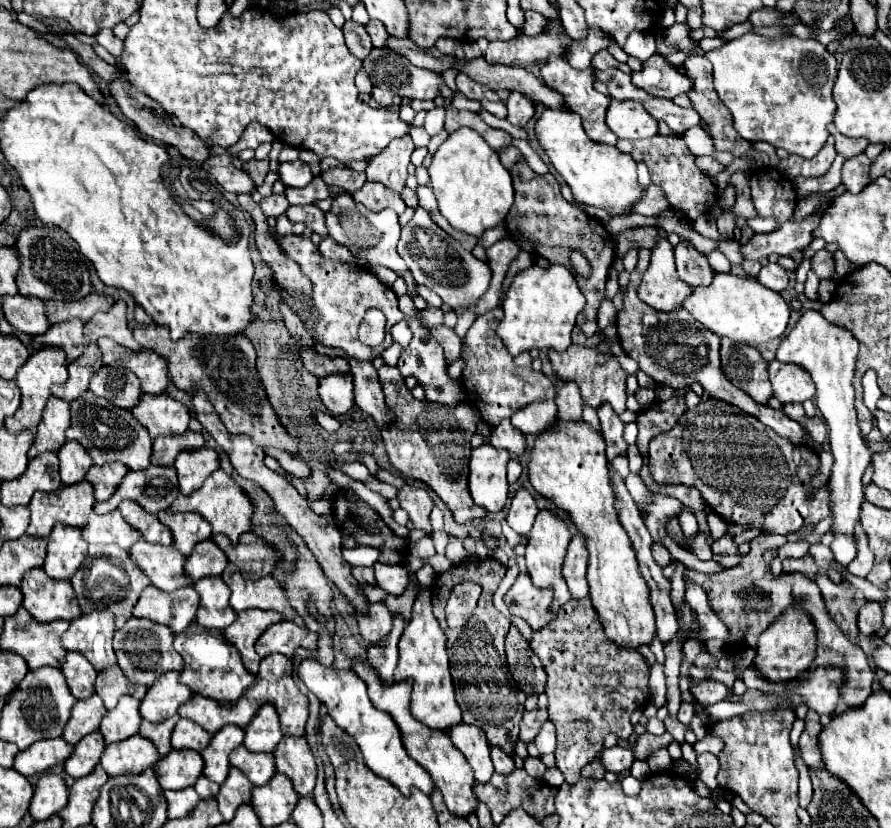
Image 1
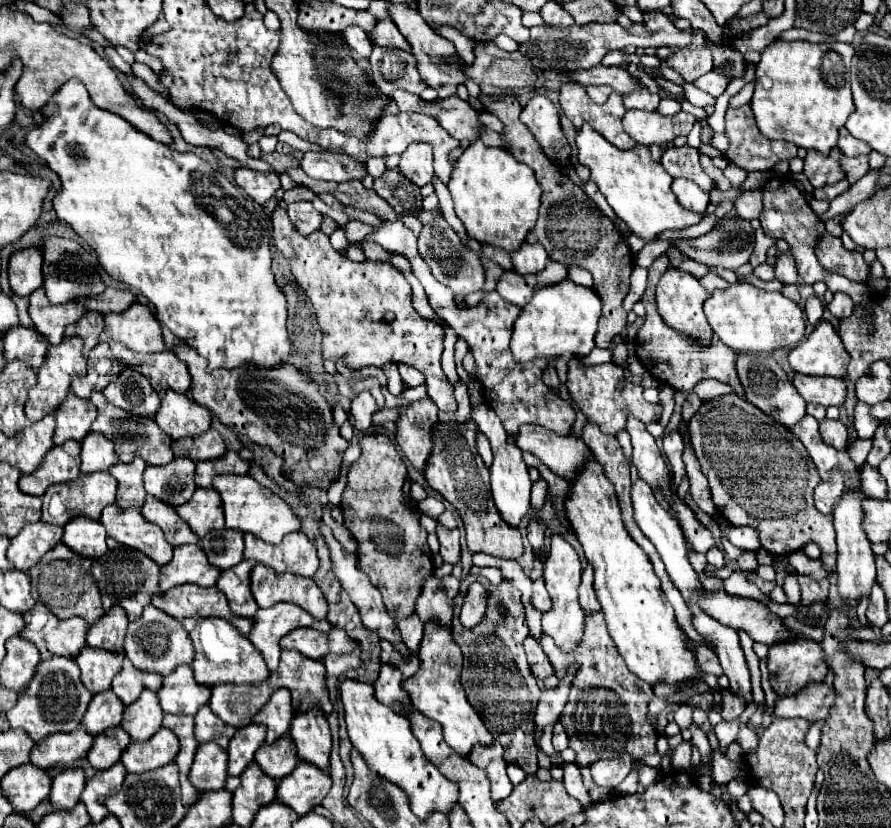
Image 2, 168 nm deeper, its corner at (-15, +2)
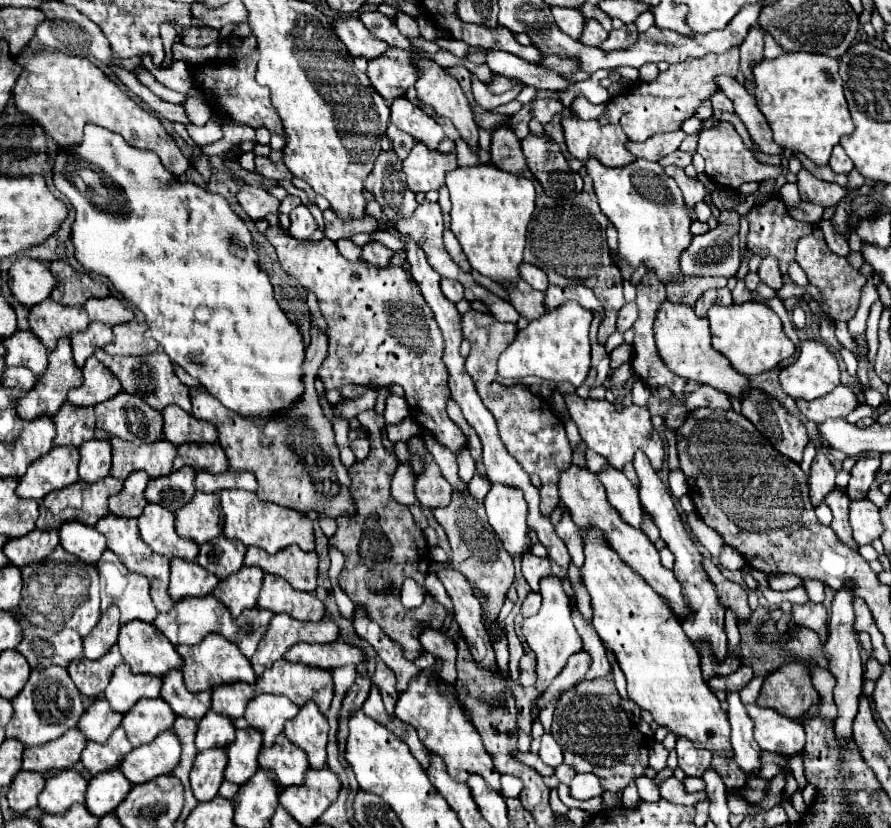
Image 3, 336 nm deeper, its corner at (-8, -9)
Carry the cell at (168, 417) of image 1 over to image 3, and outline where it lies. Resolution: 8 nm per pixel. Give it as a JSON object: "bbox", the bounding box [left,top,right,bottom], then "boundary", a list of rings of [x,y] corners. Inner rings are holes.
{"bbox":[162,405,218,447],"boundary":[[[170,405],[162,411],[164,415],[164,429],[162,437],[176,447],[182,443],[216,443],[218,433],[216,427],[208,421],[200,421],[180,409],[178,405]]]}

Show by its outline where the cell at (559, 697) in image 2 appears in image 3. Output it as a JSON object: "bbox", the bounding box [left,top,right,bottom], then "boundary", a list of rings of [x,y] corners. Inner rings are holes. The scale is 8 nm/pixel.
{"bbox":[532,651,590,717],"boundary":[[[580,651],[580,653],[576,653],[576,657],[570,657],[568,659],[568,665],[562,669],[562,673],[560,673],[560,677],[556,677],[554,681],[552,681],[552,685],[542,693],[542,697],[536,701],[536,707],[538,707],[538,711],[534,711],[532,715],[534,717],[538,717],[538,713],[550,703],[550,701],[554,701],[554,699],[558,699],[564,691],[568,691],[570,687],[574,687],[584,675],[586,675],[586,671],[590,669],[590,659],[588,659],[588,653],[584,653],[584,651]]]}

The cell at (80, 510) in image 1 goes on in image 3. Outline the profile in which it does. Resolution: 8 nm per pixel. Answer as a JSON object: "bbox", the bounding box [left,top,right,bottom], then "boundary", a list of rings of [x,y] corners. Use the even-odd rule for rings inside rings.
{"bbox":[36,475,122,529],"boundary":[[[108,475],[104,481],[96,481],[96,483],[76,481],[74,485],[52,491],[48,493],[48,497],[40,501],[40,517],[36,521],[36,529],[60,529],[60,525],[68,521],[94,525],[98,519],[108,515],[108,497],[116,495],[120,489],[122,489],[122,481]]]}

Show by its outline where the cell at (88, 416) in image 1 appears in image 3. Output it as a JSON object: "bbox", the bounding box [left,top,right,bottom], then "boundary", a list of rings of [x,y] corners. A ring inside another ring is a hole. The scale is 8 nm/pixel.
{"bbox":[96,427,176,481],"boundary":[[[96,427],[96,439],[104,439],[112,445],[112,469],[110,475],[124,481],[128,473],[142,469],[150,477],[162,477],[172,473],[172,461],[176,457],[176,447],[164,439],[152,441],[148,445],[134,445],[124,441],[100,427]]]}

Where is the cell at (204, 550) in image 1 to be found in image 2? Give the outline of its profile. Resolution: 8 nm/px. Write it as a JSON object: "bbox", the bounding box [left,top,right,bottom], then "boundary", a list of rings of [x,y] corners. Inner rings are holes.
{"bbox":[201,528,243,570],"boundary":[[[227,528],[211,530],[211,534],[201,540],[201,548],[213,566],[225,570],[243,560],[243,534]]]}

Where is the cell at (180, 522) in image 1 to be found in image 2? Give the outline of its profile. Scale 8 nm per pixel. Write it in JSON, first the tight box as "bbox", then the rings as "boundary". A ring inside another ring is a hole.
{"bbox":[177,488,225,538],"boundary":[[[197,488],[193,498],[177,508],[177,514],[199,538],[203,538],[209,530],[225,528],[223,504],[219,502],[219,494],[211,488]]]}

